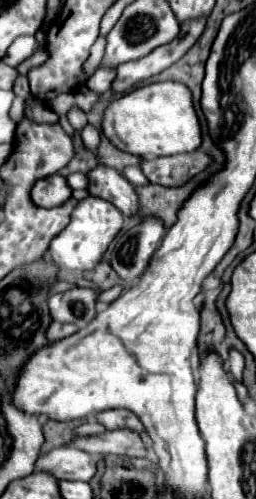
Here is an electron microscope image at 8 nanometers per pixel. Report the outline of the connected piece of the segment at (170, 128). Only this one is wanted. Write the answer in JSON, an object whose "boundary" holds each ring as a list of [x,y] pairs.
{"boundary":[[[155,82],[141,88],[135,88],[133,92],[115,98],[103,114],[101,124],[103,136],[119,150],[129,152],[139,158],[155,158],[155,156],[171,156],[171,154],[183,154],[183,152],[195,152],[201,144],[201,128],[197,114],[193,110],[193,98],[187,86],[179,82]]]}

